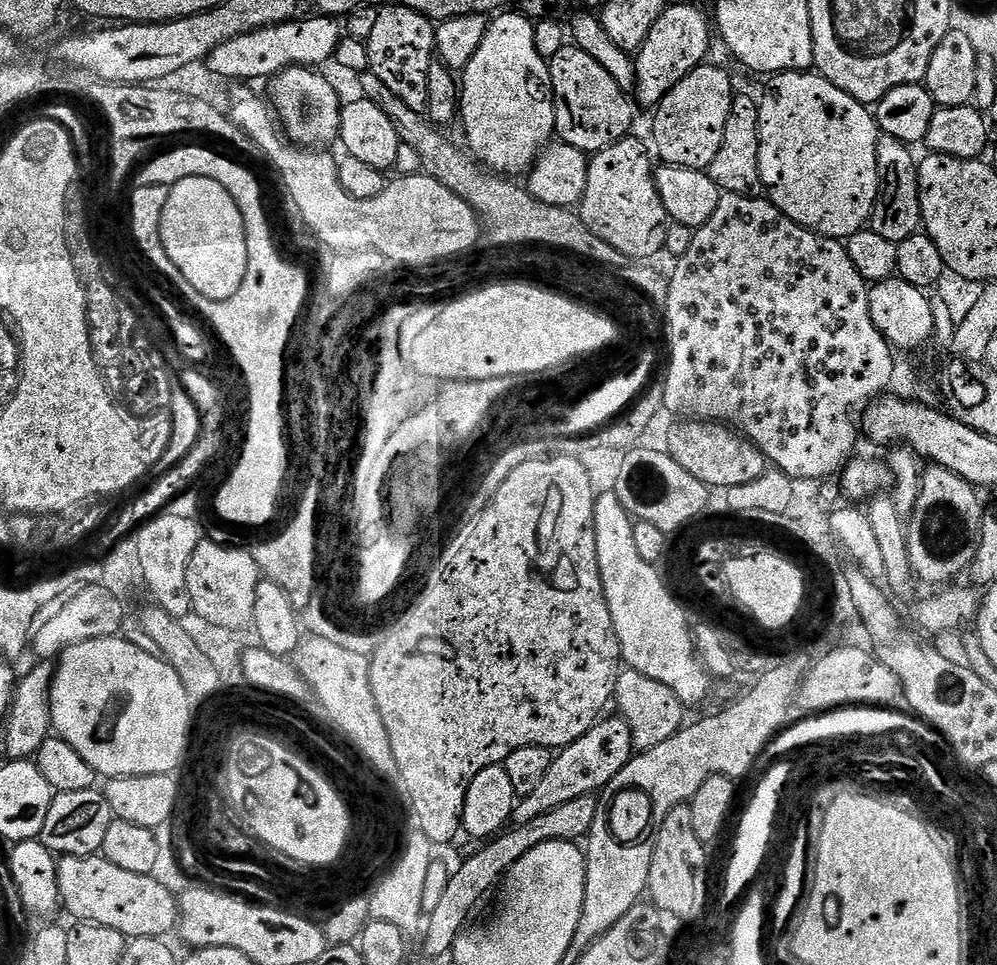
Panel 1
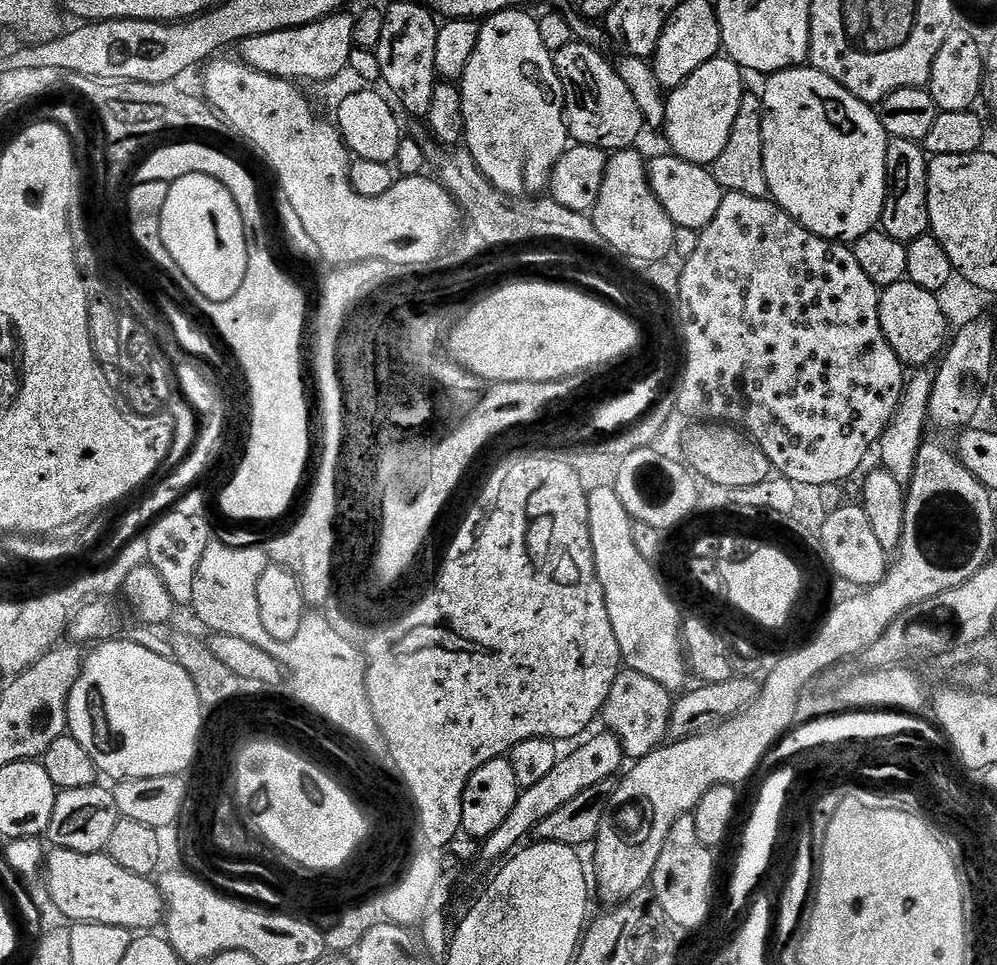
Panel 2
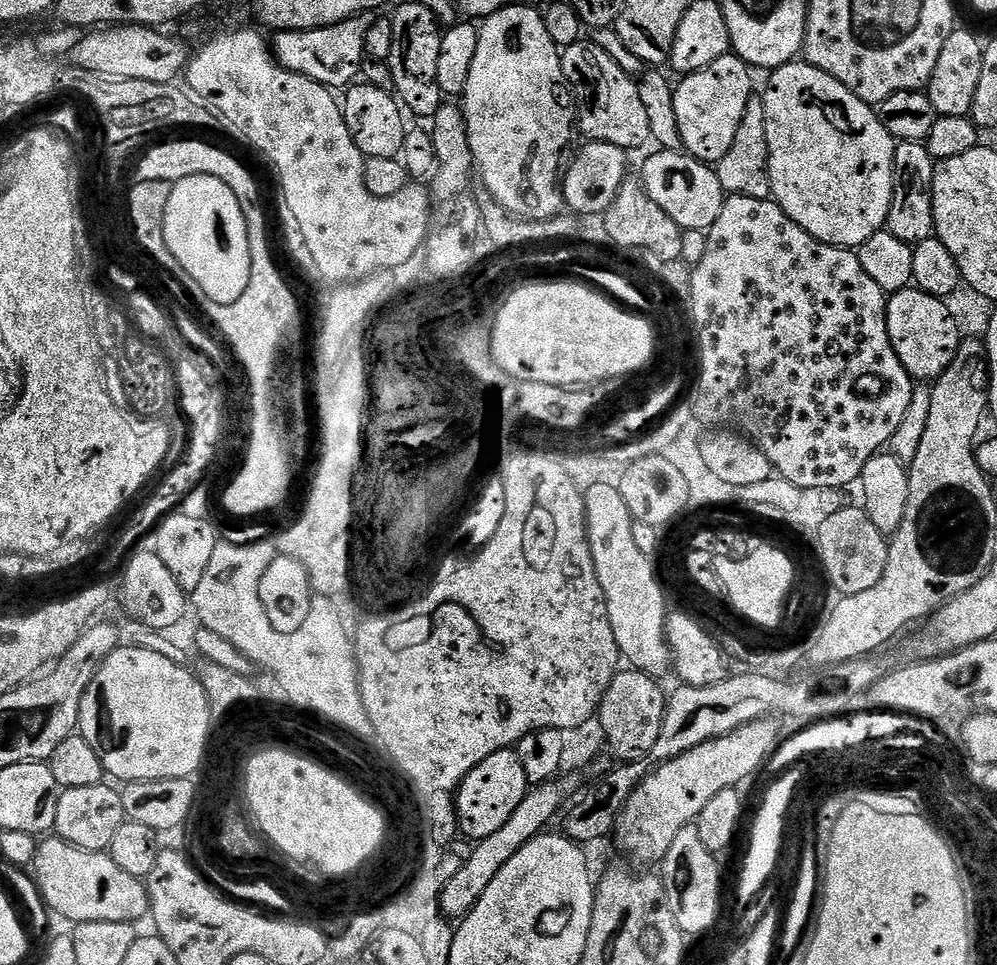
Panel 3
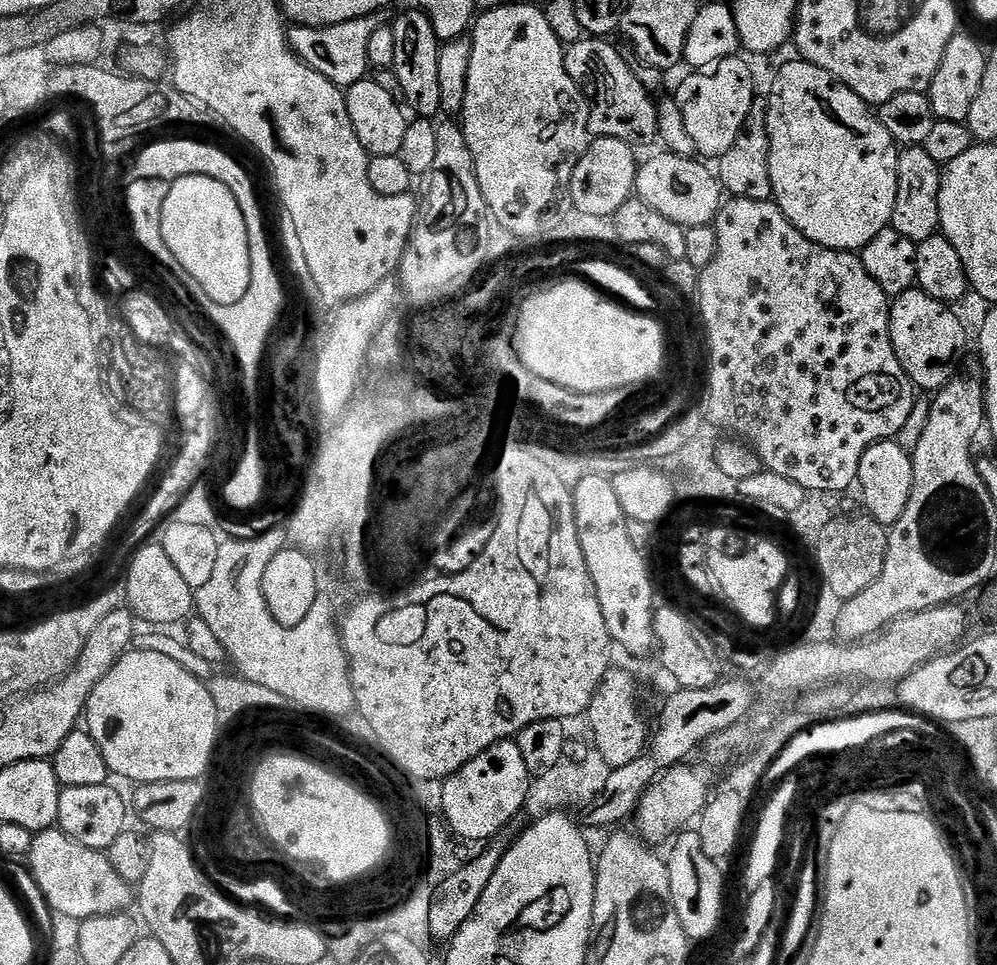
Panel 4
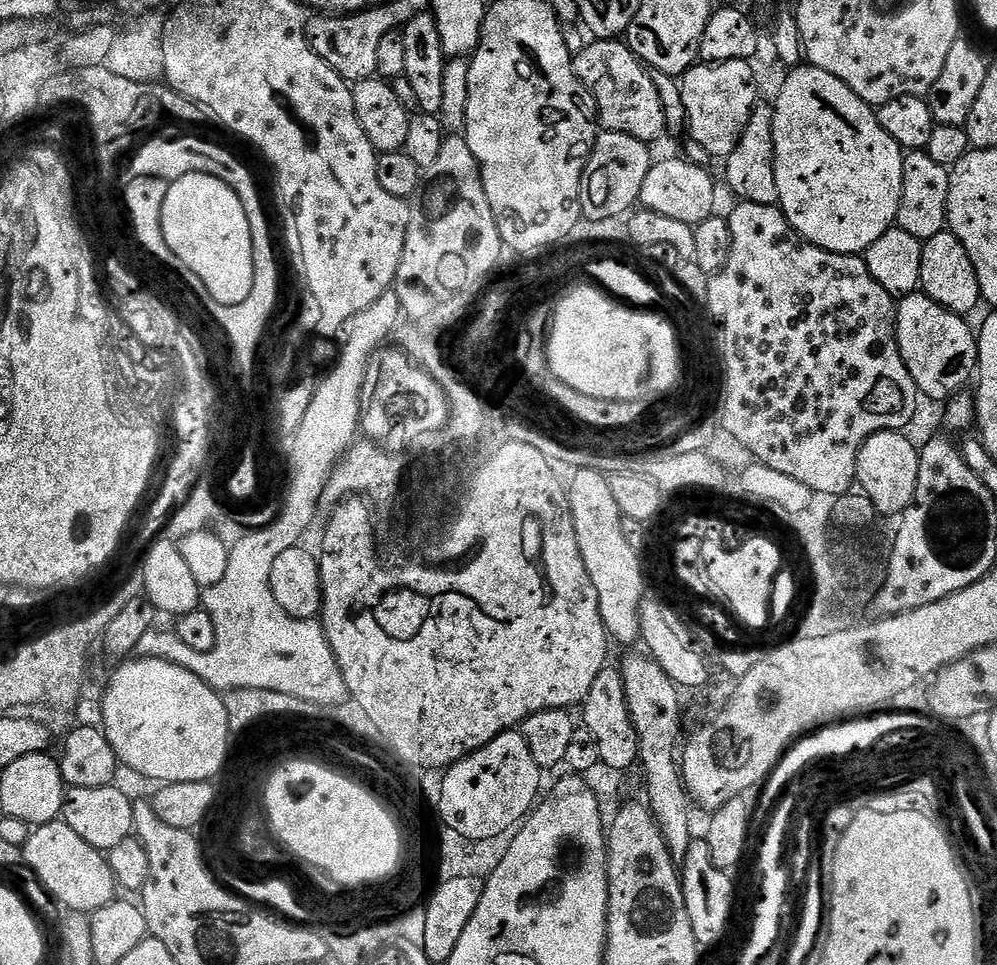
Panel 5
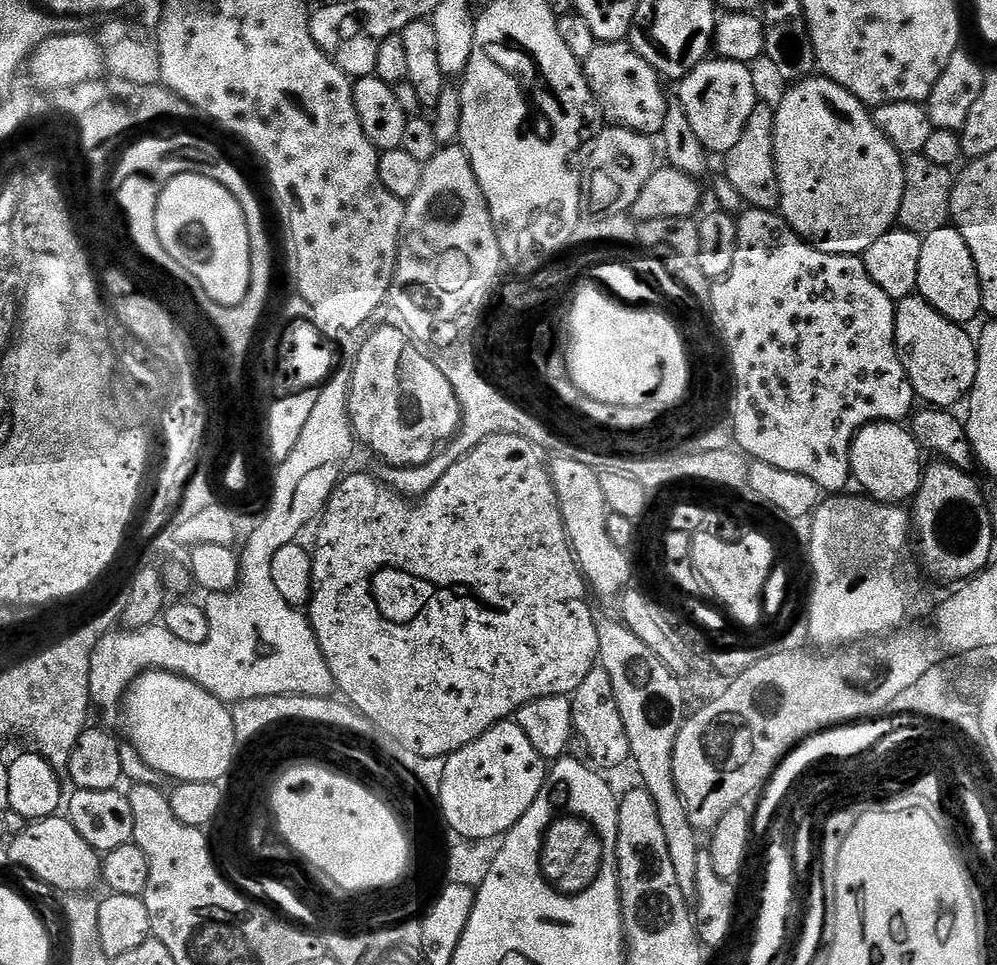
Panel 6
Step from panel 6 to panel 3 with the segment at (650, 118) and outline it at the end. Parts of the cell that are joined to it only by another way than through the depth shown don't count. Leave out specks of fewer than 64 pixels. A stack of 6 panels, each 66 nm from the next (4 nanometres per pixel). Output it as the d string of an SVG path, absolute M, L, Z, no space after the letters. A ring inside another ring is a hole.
M581 42L563 49L560 57L564 77L568 79L568 87L571 88L574 103L578 109L578 132L585 137L585 141L606 142L610 146L618 146L625 150L640 148L651 141L650 117L646 114L646 106L642 102L639 83L628 77L628 72L607 52L596 44Z

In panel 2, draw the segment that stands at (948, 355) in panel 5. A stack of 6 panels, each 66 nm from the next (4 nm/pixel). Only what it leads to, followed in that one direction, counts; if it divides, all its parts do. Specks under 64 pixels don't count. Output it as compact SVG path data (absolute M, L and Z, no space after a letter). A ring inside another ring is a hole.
M907 278L881 291L880 321L882 334L886 334L886 342L890 342L900 363L913 369L933 363L950 343L950 325L939 306L937 293L922 290L922 286Z

